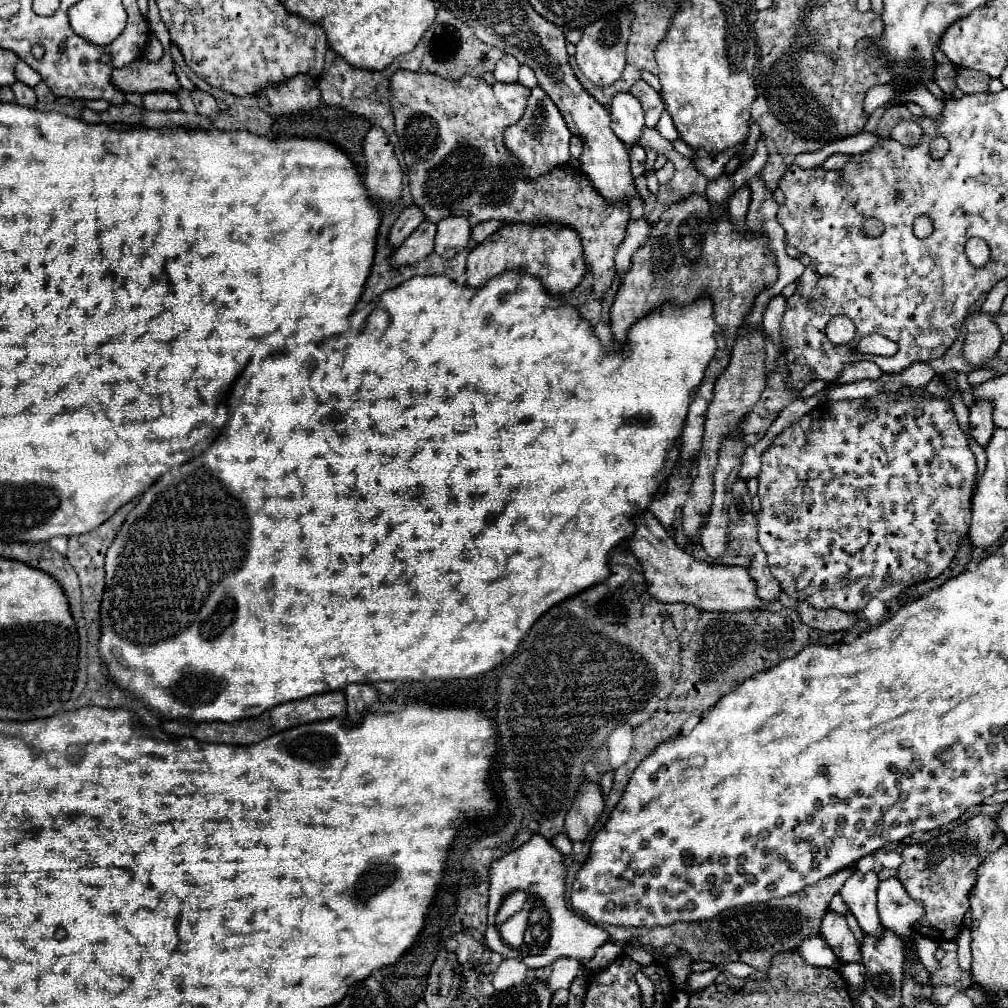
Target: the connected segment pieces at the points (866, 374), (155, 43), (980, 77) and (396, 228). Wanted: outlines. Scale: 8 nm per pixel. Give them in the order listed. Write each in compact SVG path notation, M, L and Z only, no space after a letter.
M857 361L857 363L845 365L845 369L841 371L841 377L835 383L843 385L843 383L853 383L853 381L863 381L863 379L879 379L881 375L883 371L875 363Z
M155 35L149 37L149 43L147 43L143 55L145 55L145 59L149 59L149 61L159 61L159 59L163 57L163 45L161 45L161 41L159 41Z
M957 69L957 87L963 93L985 93L991 77L985 73L977 73L973 69Z
M409 205L401 215L399 215L399 219L397 219L397 223L393 225L393 229L391 229L391 233L389 233L389 241L395 245L395 247L399 247L417 227L419 227L419 223L423 223L423 219L425 219L425 215L421 213L421 207L419 205Z

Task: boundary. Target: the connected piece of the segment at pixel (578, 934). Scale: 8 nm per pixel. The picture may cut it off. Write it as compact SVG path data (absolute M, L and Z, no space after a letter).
M533 835L531 841L521 845L519 849L507 853L503 859L495 861L491 865L491 887L489 887L489 925L487 925L487 947L491 951L497 951L505 957L509 957L507 945L503 943L497 925L495 925L495 915L507 895L513 891L525 891L529 895L535 895L541 899L549 913L549 943L545 951L537 957L523 957L529 967L545 967L557 961L559 957L571 957L577 959L581 965L585 965L589 959L595 957L595 951L609 941L609 933L603 931L599 925L585 921L581 915L577 915L565 901L565 877L567 869L563 865L563 855L541 835Z

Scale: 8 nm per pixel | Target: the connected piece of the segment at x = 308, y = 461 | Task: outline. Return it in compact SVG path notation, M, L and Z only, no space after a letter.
M503 273L501 277L489 279L481 289L473 289L467 285L457 285L445 275L429 275L429 277L411 277L409 281L401 283L395 289L385 291L381 297L371 301L361 311L353 313L349 319L349 329L345 337L341 339L329 339L323 345L319 345L319 353L313 355L297 355L297 353L275 353L269 357L253 359L237 383L233 385L229 405L219 405L217 409L209 411L205 409L205 417L213 419L213 425L225 429L213 441L207 451L203 451L199 457L191 459L189 463L167 471L155 485L149 487L149 491L141 497L137 507L127 515L127 521L123 523L121 531L117 533L115 541L111 543L105 559L105 595L101 605L101 641L99 651L109 667L109 675L117 685L131 691L135 697L141 697L147 707L155 713L159 713L165 719L179 719L187 717L193 721L225 721L233 723L245 717L257 717L263 711L287 703L305 699L317 693L325 691L341 691L349 683L373 683L373 681L425 681L425 679L463 679L463 677L475 677L481 673L491 671L497 667L503 659L509 657L509 653L519 645L519 641L529 633L533 623L547 613L553 605L575 597L577 593L605 581L609 577L609 565L607 555L609 551L621 543L623 539L629 539L633 535L633 517L637 513L647 511L649 501L659 493L659 487L667 479L667 461L669 461L669 475L673 473L679 451L675 449L681 431L685 425L687 409L693 391L703 381L705 369L715 355L715 331L717 325L713 321L713 303L709 295L697 297L697 303L691 303L687 307L675 307L673 303L663 303L663 307L647 313L637 323L631 325L627 333L627 343L621 345L615 351L605 351L601 347L599 337L595 335L595 329L585 321L583 316L561 297L549 297L545 289L541 289L541 283L535 277L529 277L527 273Z

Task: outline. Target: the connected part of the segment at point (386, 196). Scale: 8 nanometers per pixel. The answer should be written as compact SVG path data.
M373 125L363 143L365 153L365 185L371 197L387 203L397 203L401 197L403 171L395 157L395 149L383 129Z

